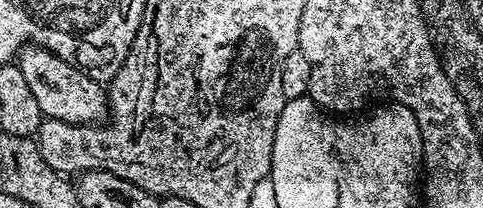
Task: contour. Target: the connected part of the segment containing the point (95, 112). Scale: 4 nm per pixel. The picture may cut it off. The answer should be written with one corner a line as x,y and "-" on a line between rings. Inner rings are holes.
35,46
25,47
18,63
30,91
38,101
41,117
67,124
96,124
109,115
109,93
102,87
101,81
90,79
83,68
77,68
53,52

